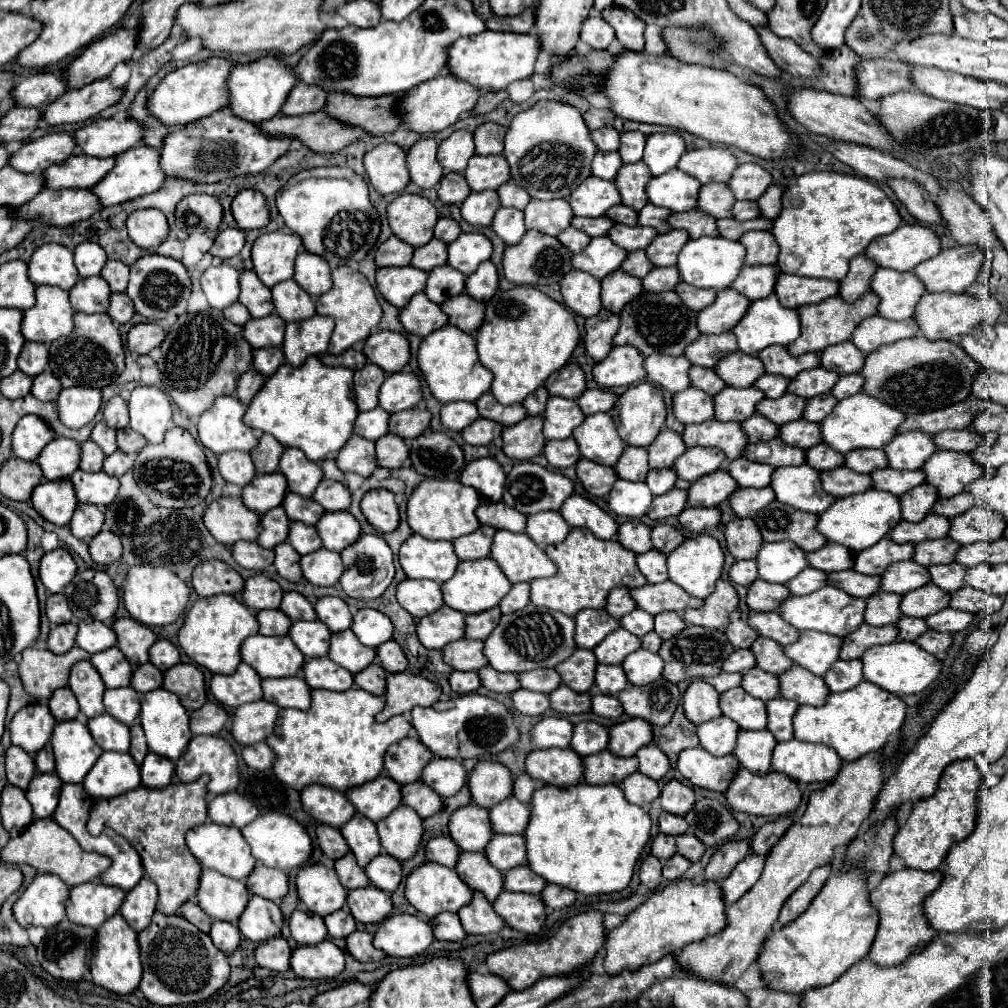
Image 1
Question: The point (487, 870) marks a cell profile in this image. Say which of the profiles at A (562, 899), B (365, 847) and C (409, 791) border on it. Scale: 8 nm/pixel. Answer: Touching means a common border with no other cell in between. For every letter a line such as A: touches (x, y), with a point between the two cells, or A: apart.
A: apart
B: apart
C: apart

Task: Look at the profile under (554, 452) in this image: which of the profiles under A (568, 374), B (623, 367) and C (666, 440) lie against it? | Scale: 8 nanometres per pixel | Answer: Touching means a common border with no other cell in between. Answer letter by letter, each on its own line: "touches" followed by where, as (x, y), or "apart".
A: apart
B: apart
C: apart

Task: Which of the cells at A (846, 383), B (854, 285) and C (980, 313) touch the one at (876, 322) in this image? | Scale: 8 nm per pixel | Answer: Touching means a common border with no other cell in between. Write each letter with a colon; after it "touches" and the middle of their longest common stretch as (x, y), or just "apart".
A: apart
B: apart
C: touches (918, 324)

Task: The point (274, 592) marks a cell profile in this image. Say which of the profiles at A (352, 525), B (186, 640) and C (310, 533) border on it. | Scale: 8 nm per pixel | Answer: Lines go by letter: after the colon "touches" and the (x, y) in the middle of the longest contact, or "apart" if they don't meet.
A: apart
B: touches (248, 606)
C: apart

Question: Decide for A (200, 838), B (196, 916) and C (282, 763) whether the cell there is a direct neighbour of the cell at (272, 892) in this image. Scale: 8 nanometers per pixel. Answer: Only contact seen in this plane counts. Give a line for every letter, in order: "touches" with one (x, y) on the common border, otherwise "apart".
A: touches (252, 871)
B: apart
C: apart

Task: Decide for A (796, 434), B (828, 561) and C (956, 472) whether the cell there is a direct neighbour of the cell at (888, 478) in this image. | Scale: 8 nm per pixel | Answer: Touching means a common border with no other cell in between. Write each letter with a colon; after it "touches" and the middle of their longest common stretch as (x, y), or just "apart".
A: apart
B: apart
C: touches (925, 474)

